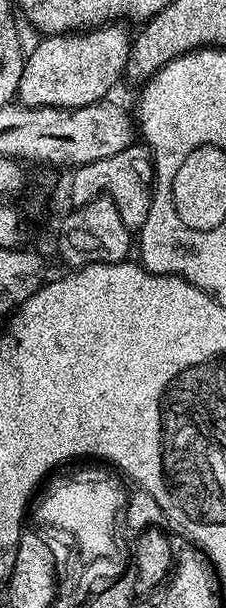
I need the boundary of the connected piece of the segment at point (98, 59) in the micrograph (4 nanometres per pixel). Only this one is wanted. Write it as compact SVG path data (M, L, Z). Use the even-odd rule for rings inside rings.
M108 24L96 26L86 32L74 34L52 34L40 37L37 48L26 55L19 81L18 101L24 106L62 106L65 110L72 110L78 106L88 106L94 102L106 99L107 94L124 77L127 61L131 55L133 38L123 24Z

